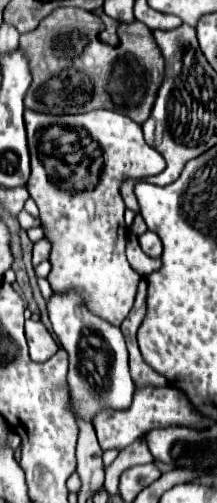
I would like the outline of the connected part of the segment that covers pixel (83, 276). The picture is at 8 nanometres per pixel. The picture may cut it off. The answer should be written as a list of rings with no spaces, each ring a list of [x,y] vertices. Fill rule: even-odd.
[[[26,110],[24,122],[28,130],[28,150],[32,166],[26,190],[40,208],[44,238],[52,244],[52,270],[48,274],[48,282],[56,294],[76,290],[80,298],[84,298],[84,306],[88,306],[92,314],[104,318],[114,326],[120,326],[134,304],[136,288],[140,282],[140,274],[130,268],[124,252],[128,230],[124,224],[124,200],[120,196],[120,186],[128,178],[138,180],[160,174],[166,168],[166,162],[152,146],[144,142],[140,124],[112,110],[92,110],[88,114],[76,116],[52,116]]]

